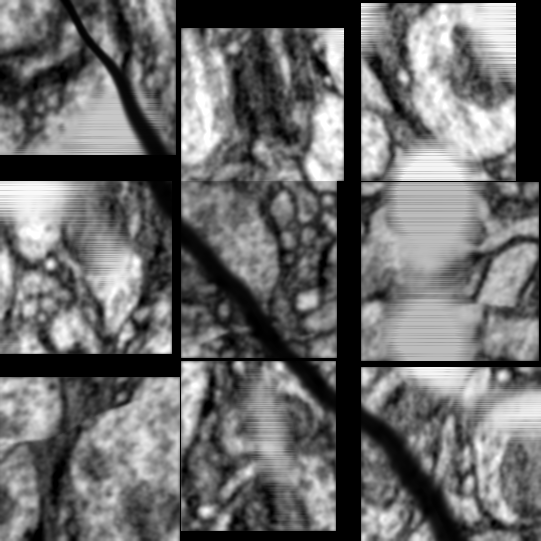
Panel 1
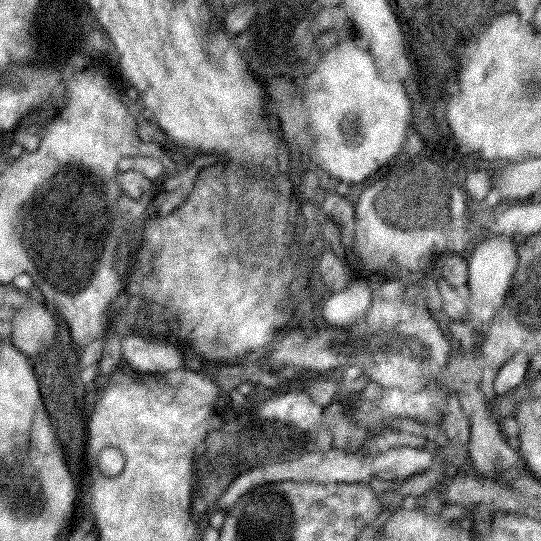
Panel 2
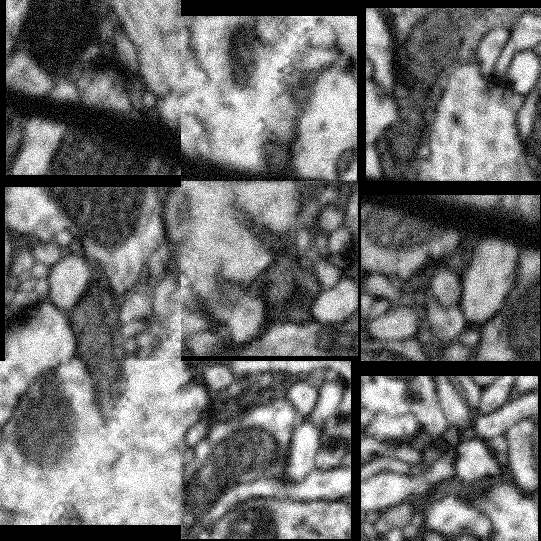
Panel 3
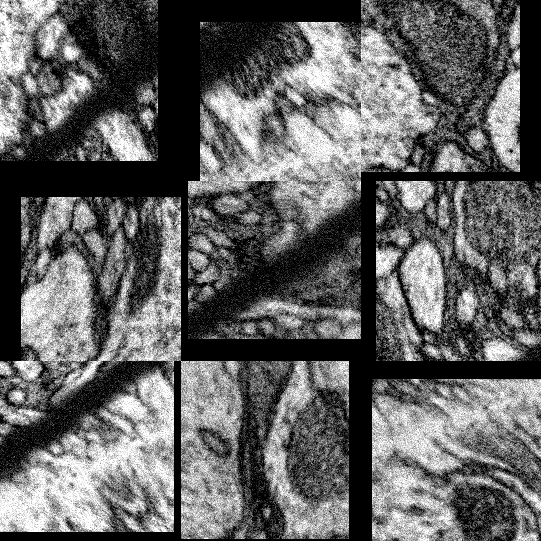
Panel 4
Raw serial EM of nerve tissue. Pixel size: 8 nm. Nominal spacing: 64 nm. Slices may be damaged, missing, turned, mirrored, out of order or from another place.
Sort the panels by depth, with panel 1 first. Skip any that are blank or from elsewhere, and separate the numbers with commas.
1, 2, 3, 4

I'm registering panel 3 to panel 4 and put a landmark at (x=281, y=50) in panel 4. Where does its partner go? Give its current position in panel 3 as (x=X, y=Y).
(x=62, y=200)

